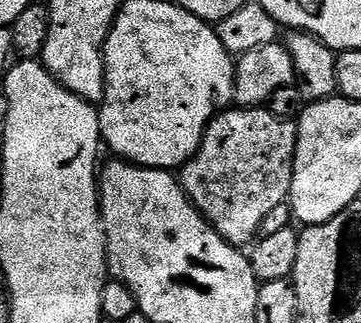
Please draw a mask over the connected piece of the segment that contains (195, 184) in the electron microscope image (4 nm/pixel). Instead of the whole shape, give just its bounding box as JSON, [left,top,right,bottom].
[181,108,297,247]

